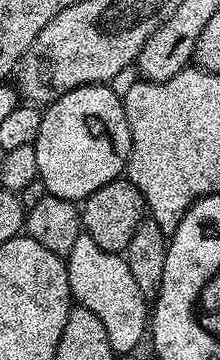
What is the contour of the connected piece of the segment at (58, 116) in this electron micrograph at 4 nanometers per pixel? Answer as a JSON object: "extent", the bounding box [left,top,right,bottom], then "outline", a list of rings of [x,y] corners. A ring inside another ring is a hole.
{"extent":[32,84,131,202],"outline":[[[88,84],[63,94],[63,98],[53,101],[42,111],[39,134],[32,146],[39,161],[37,174],[46,193],[64,200],[84,202],[99,190],[99,186],[107,186],[107,182],[118,179],[125,172],[131,150],[131,130],[122,97],[104,84]]]}

